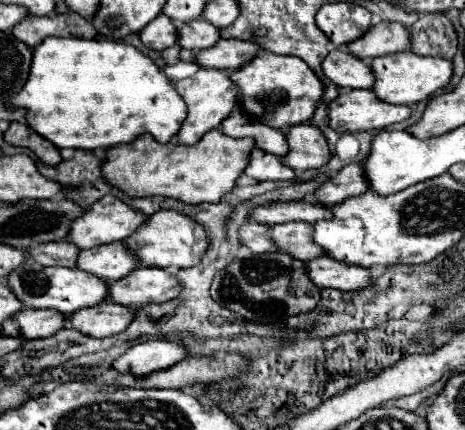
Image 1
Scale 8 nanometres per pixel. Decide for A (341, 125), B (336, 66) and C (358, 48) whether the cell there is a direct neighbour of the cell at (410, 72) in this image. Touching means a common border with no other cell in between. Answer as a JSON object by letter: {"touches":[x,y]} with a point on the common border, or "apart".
{"A":{"touches":[387,102]},"B":{"touches":[371,74]},"C":{"touches":[388,54]}}

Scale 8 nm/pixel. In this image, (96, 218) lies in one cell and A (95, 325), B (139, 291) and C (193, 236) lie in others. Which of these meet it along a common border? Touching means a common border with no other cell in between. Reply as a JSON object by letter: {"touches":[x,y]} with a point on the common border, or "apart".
{"A":"apart","B":"apart","C":{"touches":[137,228]}}

